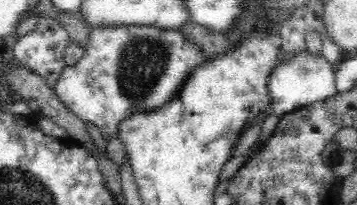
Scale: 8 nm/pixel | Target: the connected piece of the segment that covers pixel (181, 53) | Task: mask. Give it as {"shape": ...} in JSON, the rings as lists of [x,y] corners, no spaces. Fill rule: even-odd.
{"shape":[[[94,26],[88,34],[87,46],[79,61],[73,66],[65,66],[58,77],[54,91],[81,121],[96,124],[104,138],[119,136],[119,126],[124,119],[134,113],[148,113],[168,104],[187,81],[188,73],[198,65],[203,65],[207,56],[195,42],[191,42],[179,29],[164,29],[158,26]]]}

